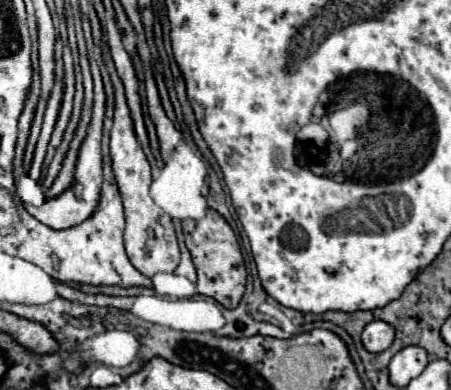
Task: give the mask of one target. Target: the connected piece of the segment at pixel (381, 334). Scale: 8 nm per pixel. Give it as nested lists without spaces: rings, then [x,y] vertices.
[[[375,320],[367,324],[361,332],[361,342],[367,352],[383,352],[391,346],[395,338],[395,330],[389,324],[383,324],[381,320]]]

